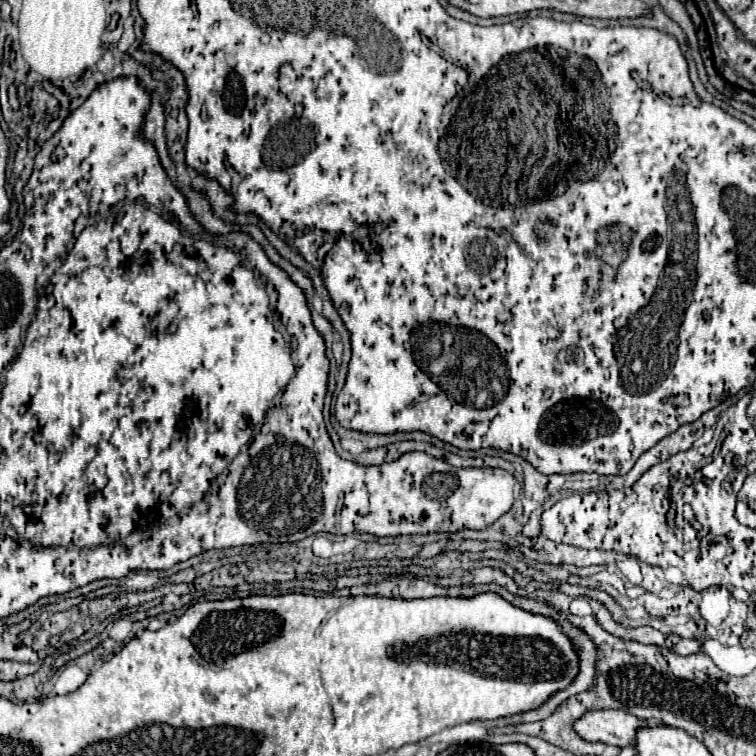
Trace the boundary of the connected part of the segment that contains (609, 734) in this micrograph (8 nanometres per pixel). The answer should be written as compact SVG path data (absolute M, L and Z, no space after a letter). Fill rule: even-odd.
M594 710L594 712L586 714L584 718L580 718L574 728L588 742L606 742L612 746L636 746L636 730L640 726L652 726L652 724L646 720L640 720L624 710Z

